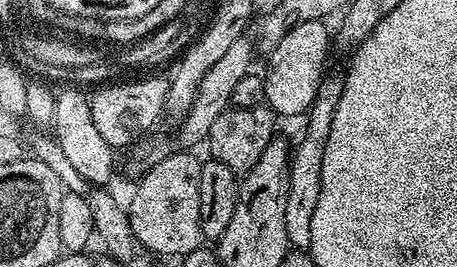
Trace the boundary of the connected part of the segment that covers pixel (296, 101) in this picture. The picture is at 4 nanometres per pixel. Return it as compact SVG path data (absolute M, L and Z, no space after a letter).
M323 20L315 22L299 22L287 34L283 34L283 42L268 53L269 69L263 72L265 82L264 103L270 104L281 116L304 117L309 107L315 102L319 82L327 75L325 63L329 60L329 44L331 48L331 28Z

